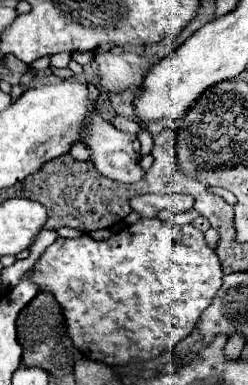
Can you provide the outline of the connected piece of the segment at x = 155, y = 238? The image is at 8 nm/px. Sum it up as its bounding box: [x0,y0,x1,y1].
[32,217,222,367]

